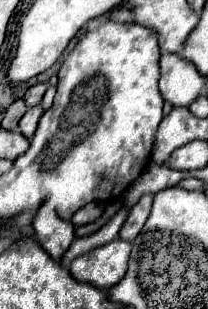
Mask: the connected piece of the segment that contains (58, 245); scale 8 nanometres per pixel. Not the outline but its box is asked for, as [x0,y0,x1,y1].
[32,202,74,258]

